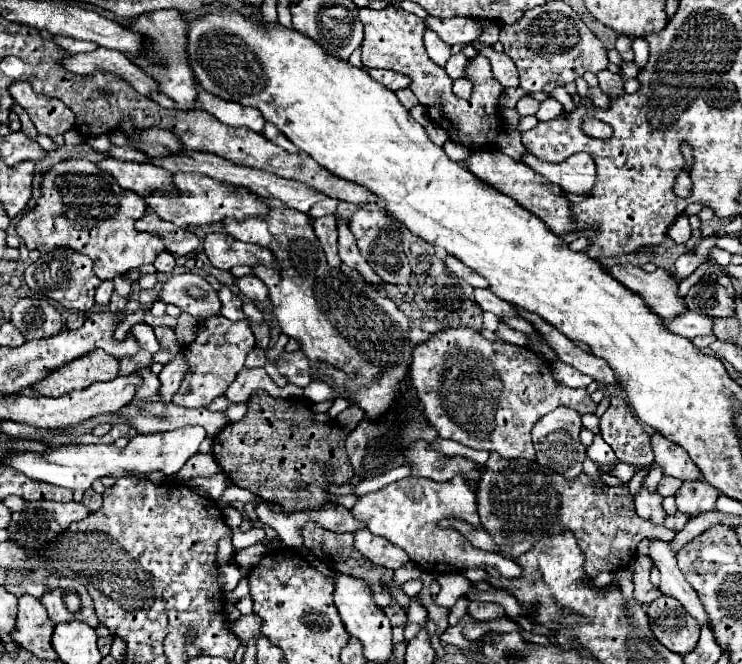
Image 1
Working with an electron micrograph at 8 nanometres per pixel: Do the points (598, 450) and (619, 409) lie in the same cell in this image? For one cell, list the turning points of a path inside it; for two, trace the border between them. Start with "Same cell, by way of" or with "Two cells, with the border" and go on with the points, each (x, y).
Two cells, with the border (600, 433), (602, 435), (602, 438), (604, 438), (604, 440), (612, 447), (612, 450), (614, 450), (614, 452), (616, 453), (619, 462)

